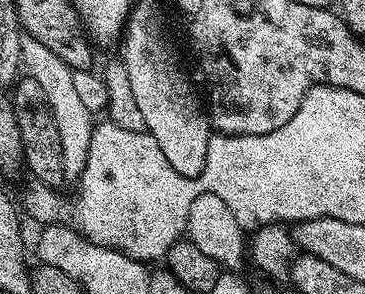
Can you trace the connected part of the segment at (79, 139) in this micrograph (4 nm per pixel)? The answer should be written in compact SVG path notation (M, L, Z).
M27 34L21 36L21 66L27 72L28 78L39 81L43 89L43 97L55 117L55 129L59 129L59 142L63 144L63 169L66 180L76 180L87 161L87 149L91 149L91 133L95 126L95 115L78 98L72 76L74 70L57 57L51 49L47 49L43 41L35 41L35 37Z

